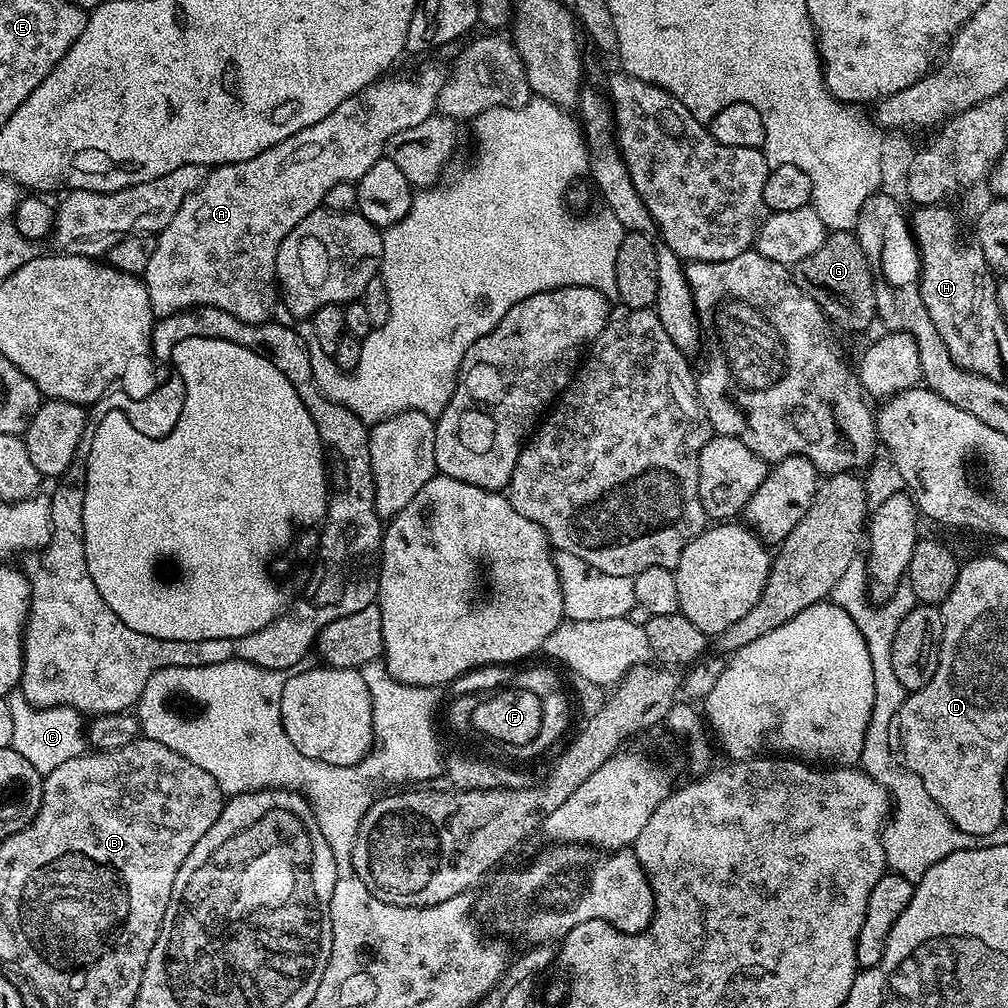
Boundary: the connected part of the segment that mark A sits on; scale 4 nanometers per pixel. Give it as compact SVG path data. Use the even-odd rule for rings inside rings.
M424 68L413 76L381 78L366 86L357 96L346 98L346 102L342 102L334 114L326 114L322 122L314 122L314 126L298 130L298 134L258 154L258 158L213 167L207 173L204 185L178 206L178 214L174 214L172 221L156 236L154 255L142 277L153 317L173 316L188 308L214 306L218 310L226 310L226 314L234 314L234 318L242 318L242 322L269 323L276 304L278 308L276 259L282 238L286 238L302 218L323 205L330 186L360 180L362 174L366 174L366 170L385 155L394 134L410 126L418 126L418 122L426 122L426 118L436 112L445 75L445 69Z

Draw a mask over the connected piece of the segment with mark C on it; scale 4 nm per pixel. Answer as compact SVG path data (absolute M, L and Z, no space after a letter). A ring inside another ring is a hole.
M12 694L7 697L10 706L10 718L14 718L14 734L10 747L34 770L46 774L54 770L54 766L62 766L62 762L70 762L70 758L78 758L85 755L86 738L84 728L80 720L81 713L70 706L58 706L57 708L37 708L31 704L22 694Z

